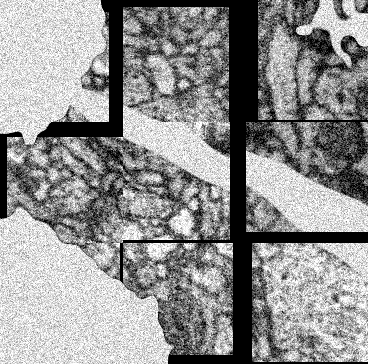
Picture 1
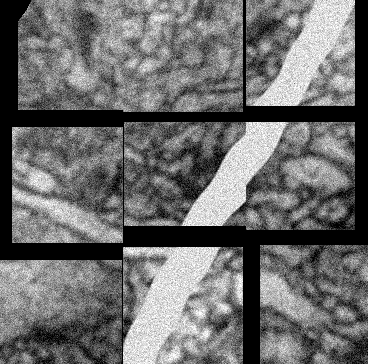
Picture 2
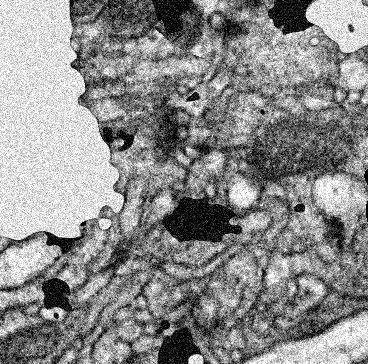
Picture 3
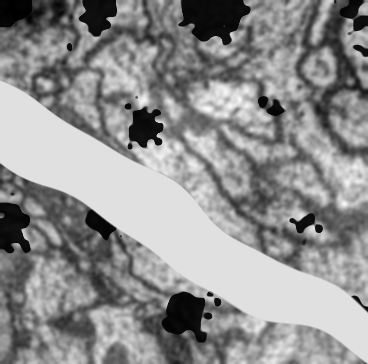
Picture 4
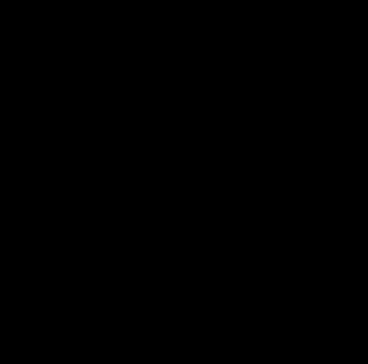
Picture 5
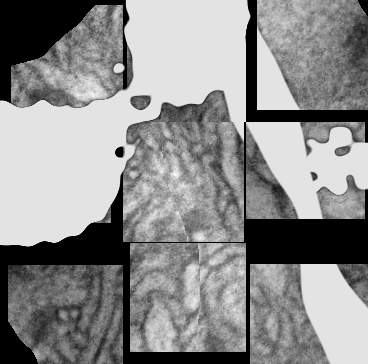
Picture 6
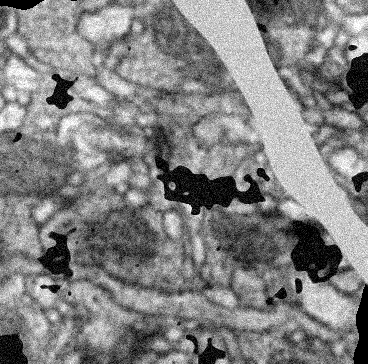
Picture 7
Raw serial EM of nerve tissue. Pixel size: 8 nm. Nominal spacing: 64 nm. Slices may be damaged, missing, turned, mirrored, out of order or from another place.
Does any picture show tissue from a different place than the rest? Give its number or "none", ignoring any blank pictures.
4

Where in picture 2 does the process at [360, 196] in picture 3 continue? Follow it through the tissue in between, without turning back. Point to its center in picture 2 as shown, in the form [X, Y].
[80, 77]

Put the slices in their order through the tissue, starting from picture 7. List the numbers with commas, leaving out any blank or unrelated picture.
7, 3, 1, 6, 2

